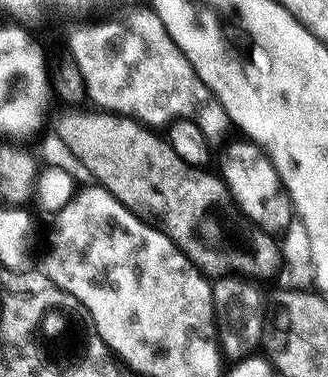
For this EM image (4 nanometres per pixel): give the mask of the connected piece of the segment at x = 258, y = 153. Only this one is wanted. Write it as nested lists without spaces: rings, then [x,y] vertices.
[[[231,140],[222,147],[223,159],[220,160],[218,169],[221,171],[223,183],[229,188],[231,198],[242,217],[249,219],[255,226],[260,226],[267,234],[282,235],[282,230],[296,217],[291,197],[283,187],[277,168],[271,163],[269,155],[256,142],[239,141],[243,142]]]

